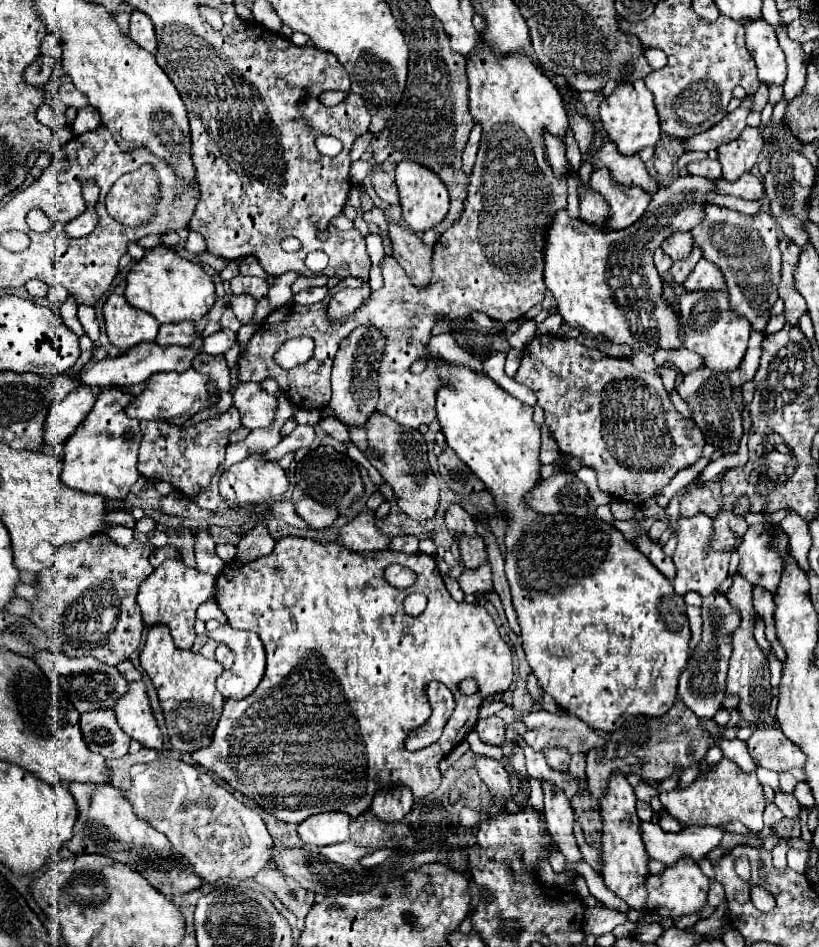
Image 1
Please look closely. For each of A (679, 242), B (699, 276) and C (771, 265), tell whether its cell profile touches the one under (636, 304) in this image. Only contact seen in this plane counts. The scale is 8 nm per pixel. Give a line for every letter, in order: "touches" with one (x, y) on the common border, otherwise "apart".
A: touches (672, 234)
B: apart
C: touches (702, 219)

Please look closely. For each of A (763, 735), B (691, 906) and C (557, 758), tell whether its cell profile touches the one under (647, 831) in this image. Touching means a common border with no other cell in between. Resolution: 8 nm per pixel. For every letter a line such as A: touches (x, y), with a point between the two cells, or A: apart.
A: apart
B: touches (683, 855)
C: apart

